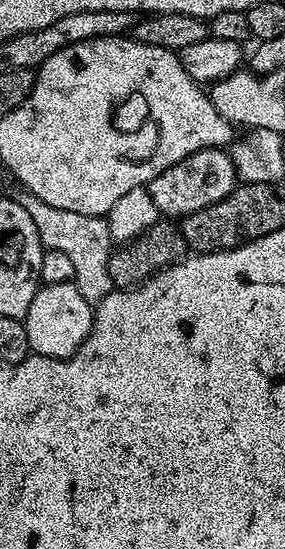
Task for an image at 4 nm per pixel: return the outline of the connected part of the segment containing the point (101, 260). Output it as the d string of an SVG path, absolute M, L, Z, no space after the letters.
M26 192L20 193L17 199L35 223L42 247L60 250L74 263L77 274L75 281L77 289L87 298L89 303L96 304L107 293L114 291L115 285L109 272L109 257L113 253L113 239L106 217L61 210L59 207L50 206L42 199L35 198L34 195Z

